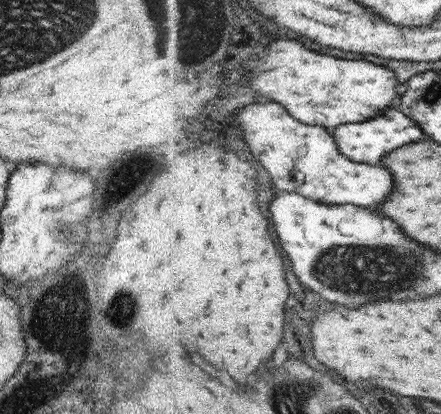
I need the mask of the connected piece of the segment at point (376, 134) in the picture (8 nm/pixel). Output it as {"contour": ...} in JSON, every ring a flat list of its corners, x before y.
{"contour":[[398,108,386,109,380,115,364,122,348,123,333,130,334,138,340,146,340,152,356,162,368,162,368,164,382,164,384,156,388,156,392,150,398,150,410,142,422,140,424,132,418,128,418,122,411,115,404,114]]}

